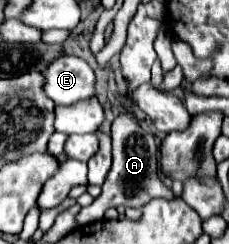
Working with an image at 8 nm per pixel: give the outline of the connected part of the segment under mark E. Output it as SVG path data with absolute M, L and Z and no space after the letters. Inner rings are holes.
M58 57L44 71L44 77L44 91L56 105L72 105L96 97L96 75L80 57Z

